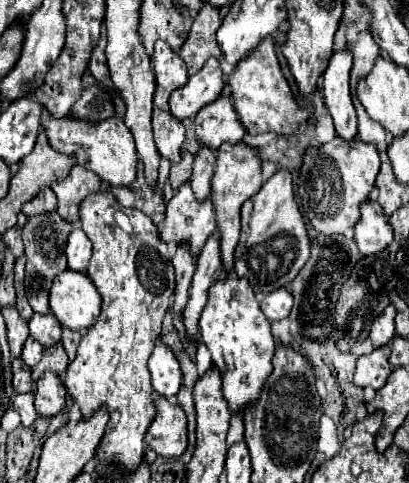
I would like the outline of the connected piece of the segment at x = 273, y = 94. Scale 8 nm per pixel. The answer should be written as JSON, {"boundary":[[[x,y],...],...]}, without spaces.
{"boundary":[[[266,36],[248,56],[244,56],[242,62],[238,62],[236,70],[228,76],[228,84],[232,88],[230,98],[234,104],[234,110],[250,134],[262,134],[262,132],[274,132],[280,136],[290,136],[298,130],[302,122],[312,116],[310,108],[300,108],[294,102],[292,90],[280,70],[278,58],[274,54],[274,40]]]}

